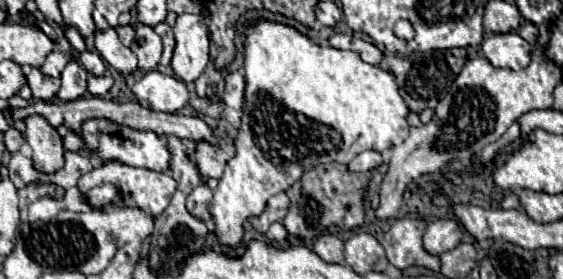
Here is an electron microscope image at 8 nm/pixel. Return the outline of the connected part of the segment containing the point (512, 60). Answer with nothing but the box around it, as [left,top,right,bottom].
[481,33,531,71]

